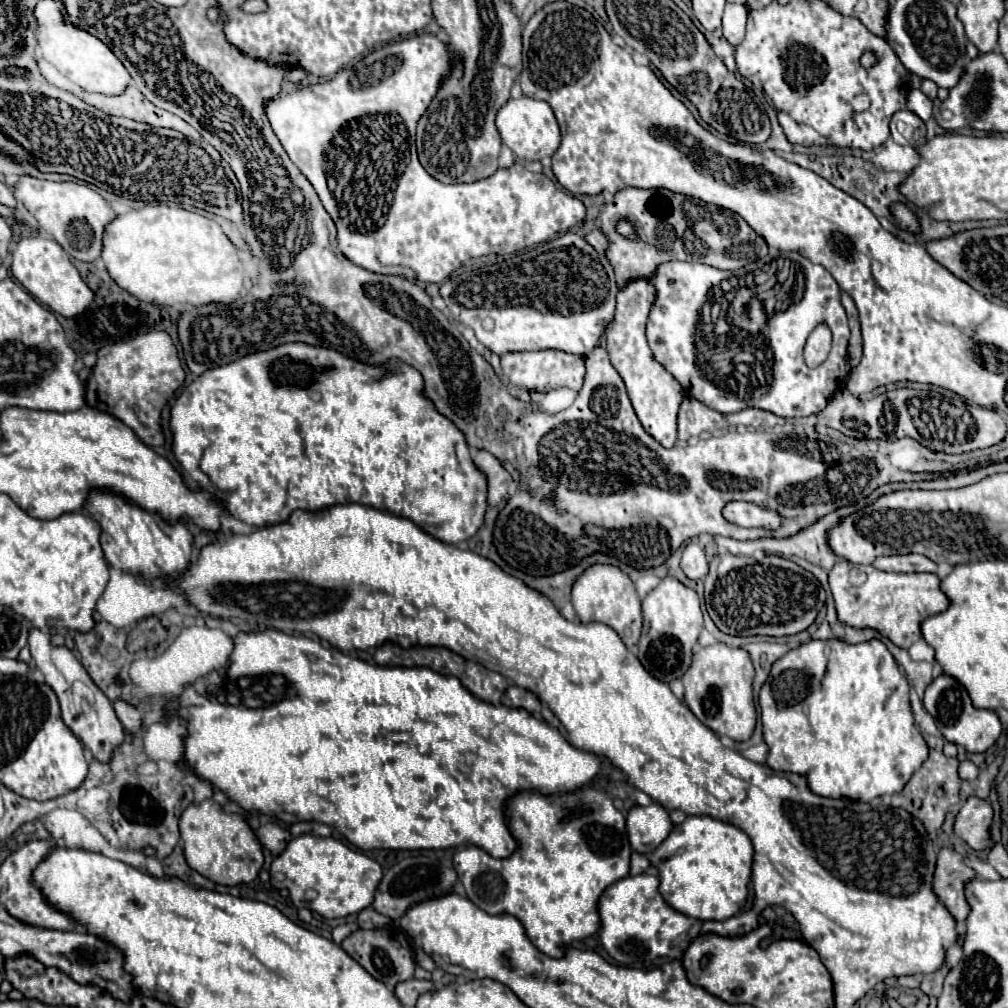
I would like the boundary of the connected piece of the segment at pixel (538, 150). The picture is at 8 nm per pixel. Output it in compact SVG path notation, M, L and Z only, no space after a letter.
M526 95L518 99L510 99L498 111L496 127L500 131L502 141L514 151L518 159L524 159L524 161L540 161L542 157L552 155L560 145L560 129L550 105L546 101L538 101Z

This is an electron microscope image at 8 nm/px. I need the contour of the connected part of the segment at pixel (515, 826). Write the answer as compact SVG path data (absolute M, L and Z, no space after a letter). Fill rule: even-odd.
M582 787L574 793L554 795L542 795L538 791L518 791L506 801L506 819L512 837L518 843L516 851L506 859L492 859L484 849L470 845L454 855L454 871L474 905L490 915L514 915L524 925L528 939L538 951L546 953L548 957L562 957L562 945L590 937L598 931L600 919L596 913L596 901L600 893L608 885L612 885L612 881L626 877L630 871L632 847L628 845L626 819L614 807L610 795L594 787ZM578 809L590 809L590 813L566 819L568 815L578 813Z

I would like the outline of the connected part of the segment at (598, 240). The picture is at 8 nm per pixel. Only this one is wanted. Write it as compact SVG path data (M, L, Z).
M594 231L596 235L586 235L586 241L598 251L598 253L604 253L604 249L606 249L606 245L608 245L608 239L604 237L604 233L600 233L600 231Z

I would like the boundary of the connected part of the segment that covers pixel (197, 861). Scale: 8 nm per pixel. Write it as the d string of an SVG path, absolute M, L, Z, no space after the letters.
M206 799L204 803L190 805L180 817L180 835L184 841L184 857L188 865L200 875L212 879L220 885L240 885L250 883L258 877L258 871L264 863L262 847L248 827L244 817L224 813L220 805Z

